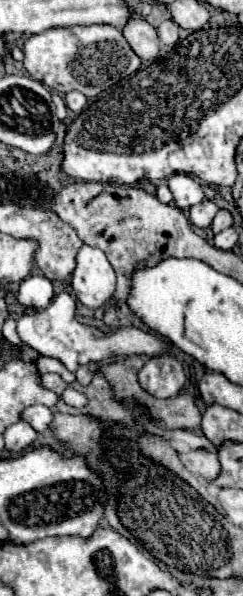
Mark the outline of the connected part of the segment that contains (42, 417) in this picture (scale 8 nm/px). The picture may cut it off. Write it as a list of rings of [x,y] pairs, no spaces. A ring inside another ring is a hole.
[[[36,404],[36,406],[28,406],[24,408],[24,412],[20,414],[20,418],[24,422],[28,422],[36,432],[42,432],[50,426],[52,422],[52,410],[48,406],[42,406],[42,404]]]

